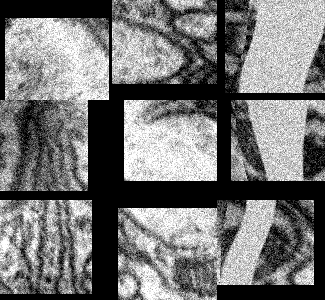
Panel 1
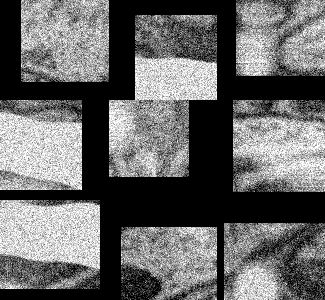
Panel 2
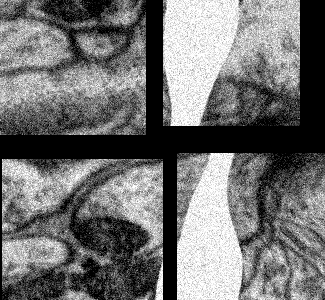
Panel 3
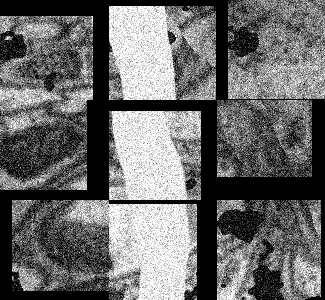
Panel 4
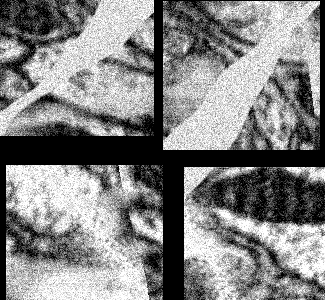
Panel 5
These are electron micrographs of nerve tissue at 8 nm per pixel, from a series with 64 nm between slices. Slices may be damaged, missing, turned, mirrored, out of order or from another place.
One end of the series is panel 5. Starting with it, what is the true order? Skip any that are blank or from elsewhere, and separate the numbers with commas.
5, 3, 2, 4, 1

